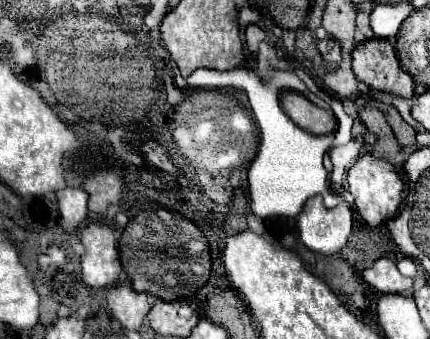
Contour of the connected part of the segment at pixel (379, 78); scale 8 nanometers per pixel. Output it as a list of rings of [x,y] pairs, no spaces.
[[[366,39],[352,51],[352,71],[364,85],[398,97],[414,97],[412,77],[400,67],[388,39]]]

